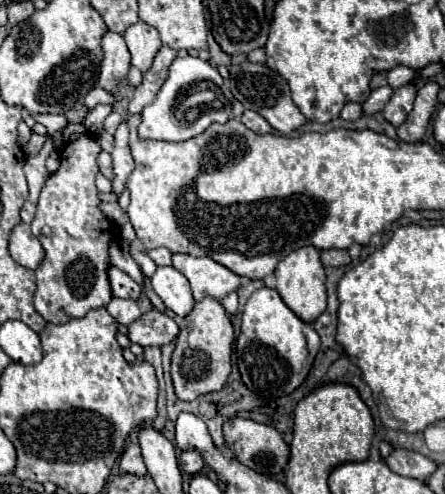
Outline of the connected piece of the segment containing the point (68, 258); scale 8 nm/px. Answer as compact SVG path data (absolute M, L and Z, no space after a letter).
M80 135L78 139L66 143L60 151L60 167L56 173L52 173L38 199L36 215L32 221L32 233L38 237L38 241L44 247L44 261L36 267L36 293L34 293L34 307L36 311L48 321L48 323L66 323L76 317L84 317L88 311L106 307L112 299L112 289L108 281L108 269L110 269L110 255L108 249L112 243L120 241L120 229L114 227L114 223L100 211L100 191L96 189L94 181L98 175L98 155L102 153L100 143L94 135Z

